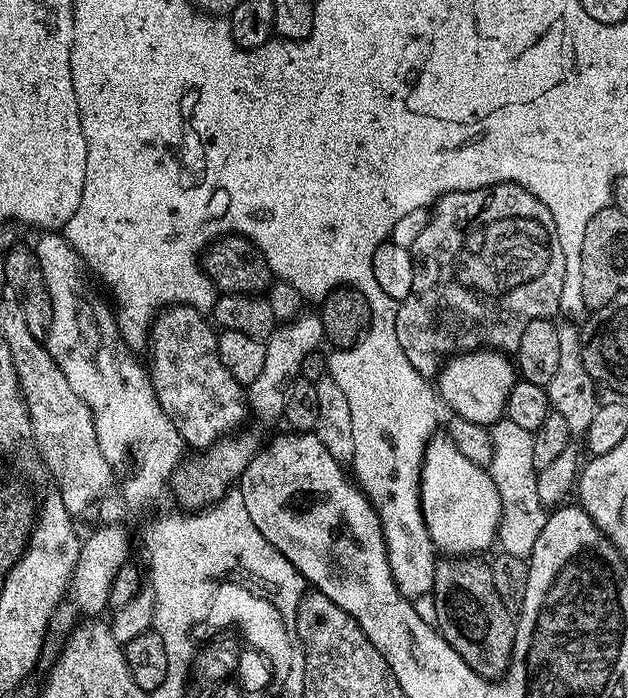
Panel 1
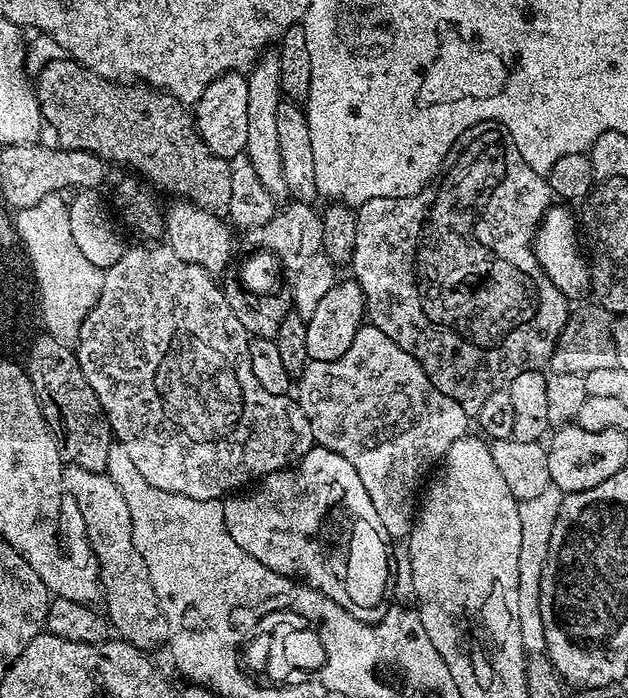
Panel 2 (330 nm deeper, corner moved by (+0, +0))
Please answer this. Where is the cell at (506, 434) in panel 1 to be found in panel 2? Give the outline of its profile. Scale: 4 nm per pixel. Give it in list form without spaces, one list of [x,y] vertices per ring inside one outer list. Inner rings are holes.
[[[553,486],[535,498],[518,503],[518,518],[522,521],[522,546],[518,549],[518,627],[522,634],[522,646],[528,654],[544,652],[548,647],[546,626],[542,624],[540,591],[542,570],[550,554],[550,538],[554,534],[554,522],[558,518],[561,499],[560,489]]]

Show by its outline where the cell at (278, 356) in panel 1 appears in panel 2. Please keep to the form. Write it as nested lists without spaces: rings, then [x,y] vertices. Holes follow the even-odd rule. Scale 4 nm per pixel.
[[[268,50],[252,65],[247,73],[248,93],[250,94],[250,127],[246,134],[246,146],[244,152],[250,166],[258,173],[262,186],[270,190],[273,200],[284,202],[289,199],[286,177],[282,174],[282,150],[278,147],[278,106],[282,102],[280,95],[280,83],[282,74],[278,66],[279,51]]]

